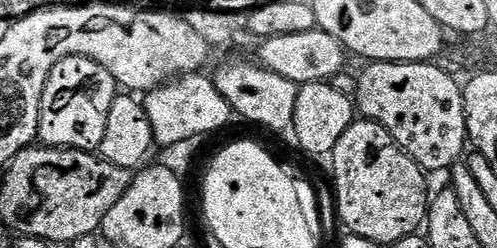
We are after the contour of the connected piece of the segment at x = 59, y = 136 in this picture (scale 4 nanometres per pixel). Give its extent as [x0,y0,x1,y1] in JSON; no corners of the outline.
[38,57,117,150]

